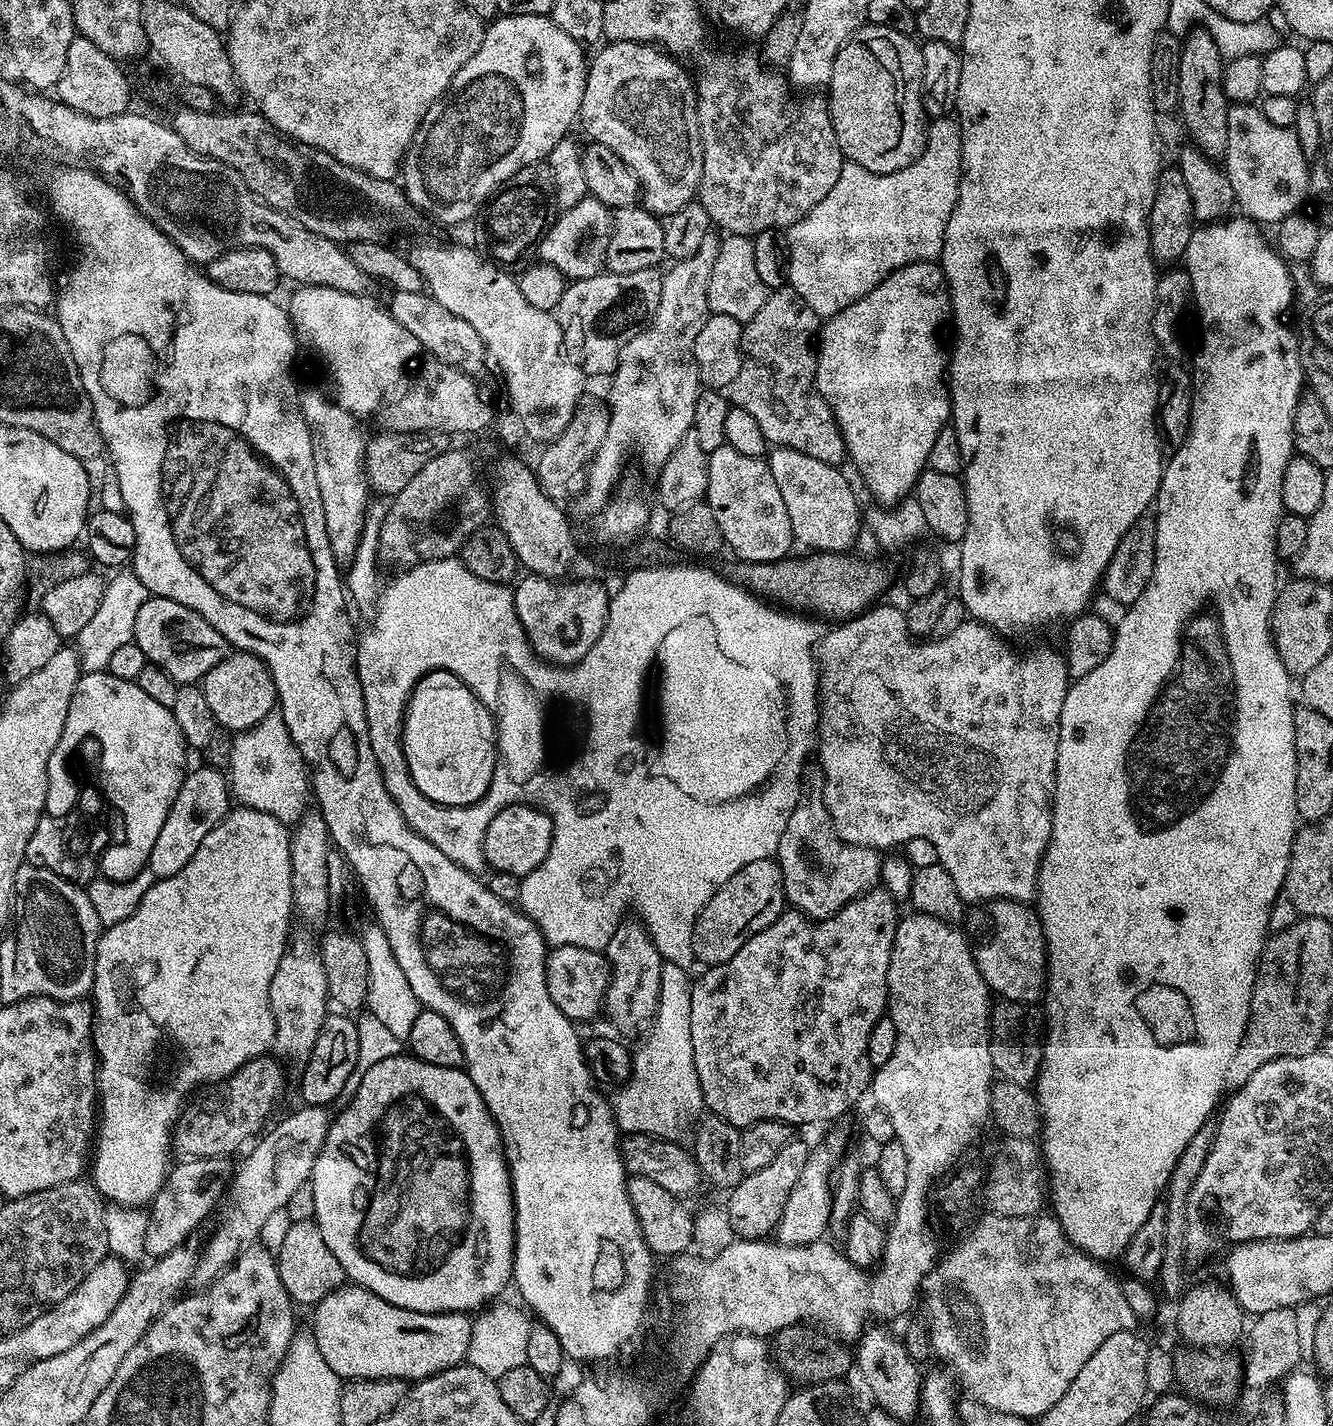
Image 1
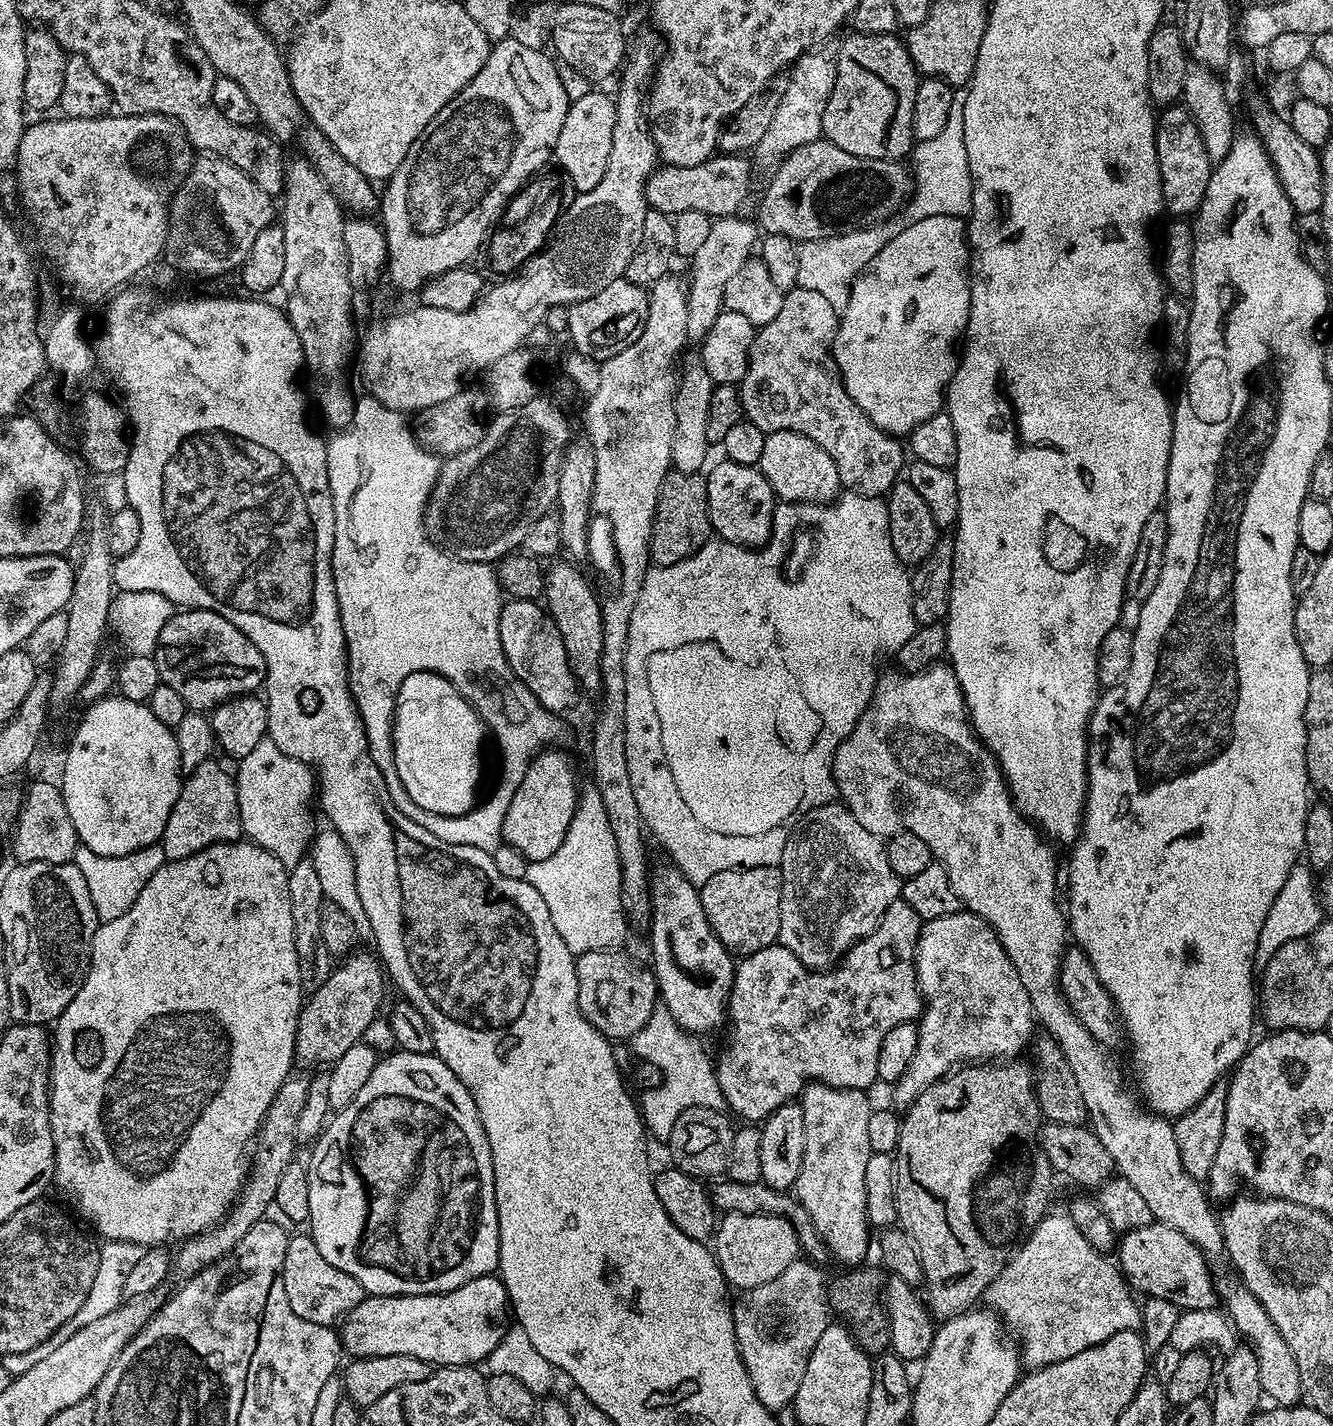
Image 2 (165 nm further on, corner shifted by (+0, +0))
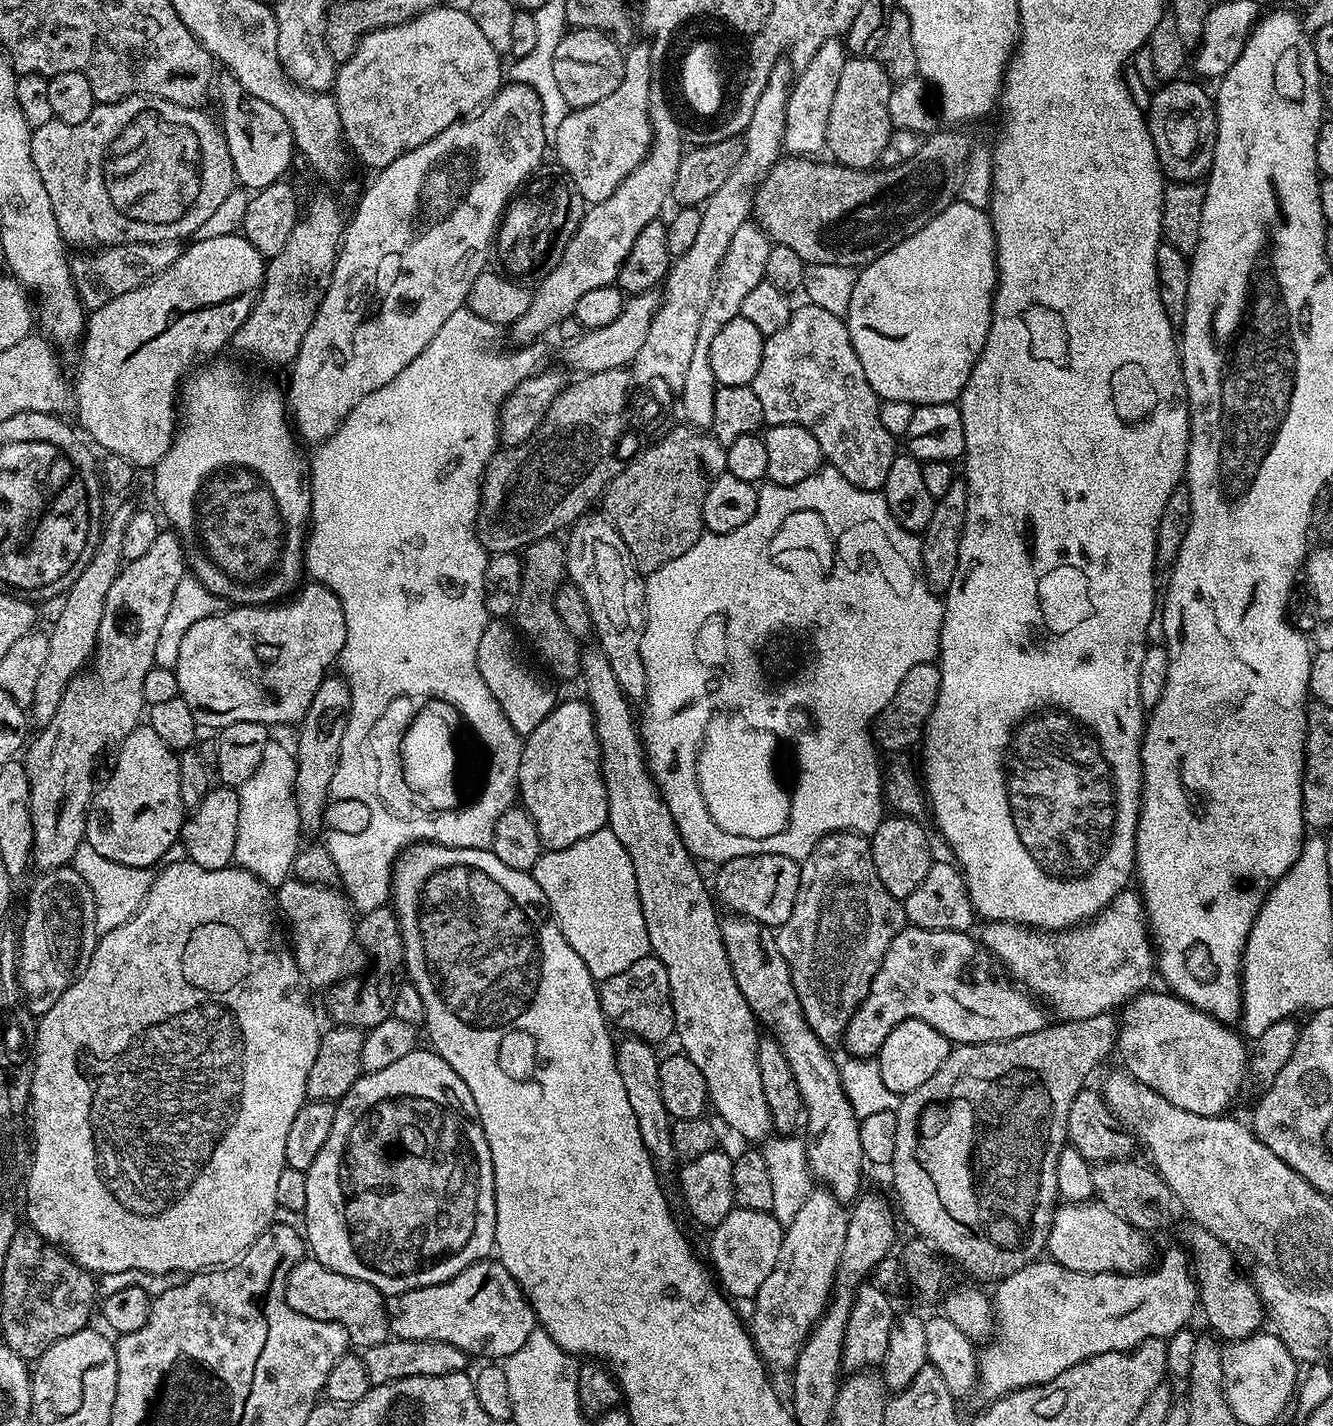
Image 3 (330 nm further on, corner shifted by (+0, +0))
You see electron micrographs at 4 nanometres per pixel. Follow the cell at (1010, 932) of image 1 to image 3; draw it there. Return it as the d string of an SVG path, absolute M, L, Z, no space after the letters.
M1152 991L1139 992L1123 1005L1124 1020L1122 1016L1116 1038L1123 1071L1178 1110L1225 1115L1248 1072L1249 1049L1241 1033L1167 991Z

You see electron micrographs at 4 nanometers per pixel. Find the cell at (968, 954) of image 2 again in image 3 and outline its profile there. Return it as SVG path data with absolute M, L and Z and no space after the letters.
M1117 891L1093 919L1067 930L1048 931L1029 928L1011 920L994 920L983 925L978 940L989 953L993 952L1005 964L1007 975L1057 1012L1061 1021L1094 1018L1111 1013L1125 1002L1145 991L1154 980L1154 945L1144 914L1141 897L1135 891Z

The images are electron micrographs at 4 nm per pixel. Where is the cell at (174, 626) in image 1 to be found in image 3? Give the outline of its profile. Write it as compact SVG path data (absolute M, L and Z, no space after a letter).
M308 582L295 593L294 598L287 602L277 602L267 606L232 606L229 609L229 612L220 610L214 616L193 621L180 645L174 649L174 656L176 656L174 667L178 678L179 696L186 702L186 706L190 706L190 712L194 714L196 723L201 729L213 728L213 730L219 730L230 726L234 722L258 722L269 726L275 726L275 724L299 725L300 721L304 719L306 710L310 710L310 702L314 702L314 694L318 694L318 686L322 686L324 677L329 675L331 668L328 667L331 664L333 667L339 661L340 651L344 649L346 614L342 612L342 602L338 598L338 594L331 592L325 584Z

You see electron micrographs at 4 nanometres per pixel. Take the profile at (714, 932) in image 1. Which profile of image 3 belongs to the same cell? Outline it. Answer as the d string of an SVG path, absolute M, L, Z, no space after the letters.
M777 850L725 860L717 872L720 873L716 876L714 896L721 905L724 903L728 907L729 913L767 924L773 930L779 929L786 918L790 918L790 910L794 910L794 898L798 898L800 881L800 864L795 860L783 857Z

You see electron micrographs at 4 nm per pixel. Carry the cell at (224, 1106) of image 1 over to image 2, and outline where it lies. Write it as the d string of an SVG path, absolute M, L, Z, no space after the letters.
M361 950L353 951L351 954L343 957L339 961L338 966L333 967L332 973L326 978L326 982L322 982L322 986L311 989L310 995L305 999L301 1010L300 1010L300 1025L296 1028L296 1060L299 1063L304 1064L326 1064L326 1066L332 1066L336 1063L336 1060L342 1058L342 1054L346 1053L346 1050L349 1050L350 1047L355 1044L361 1043L365 1039L368 1027L371 1026L372 1022L375 1020L378 1010L382 1004L384 998L384 980L386 984L386 976L379 962L379 959L371 952L360 952Z

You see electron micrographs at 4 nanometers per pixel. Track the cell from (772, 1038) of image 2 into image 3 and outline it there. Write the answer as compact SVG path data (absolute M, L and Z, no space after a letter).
M905 926L894 942L890 942L890 950L886 950L886 958L882 958L882 966L878 974L874 974L866 998L846 1026L842 1044L848 1047L847 1055L852 1058L875 1057L890 1030L907 1020L921 1020L926 1022L926 1026L934 1026L934 1030L952 1041L953 1045L1002 1042L1042 1030L1046 1026L1045 1005L1031 992L1013 983L1007 975L987 972L984 969L985 953L981 945L970 937L968 932Z

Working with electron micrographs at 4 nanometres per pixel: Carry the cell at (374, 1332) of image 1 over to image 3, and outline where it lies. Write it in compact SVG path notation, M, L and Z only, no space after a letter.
M496 1258L480 1260L441 1284L402 1292L390 1308L390 1332L395 1339L450 1342L469 1357L488 1356L484 1358L492 1362L522 1350L537 1326L534 1310L518 1282Z

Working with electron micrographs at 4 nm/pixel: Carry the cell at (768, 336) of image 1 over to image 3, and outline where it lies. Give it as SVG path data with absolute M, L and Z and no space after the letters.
M807 302L801 304L782 330L766 337L762 363L758 365L758 374L754 374L750 385L754 394L758 394L758 402L762 402L764 424L797 424L810 430L814 438L818 438L825 461L836 468L846 482L871 492L883 489L886 474L890 474L890 462L894 462L898 448L880 417L882 401L870 382L866 382L866 370L862 370L862 362L858 362L847 323L830 314L830 310L822 310L822 306Z

